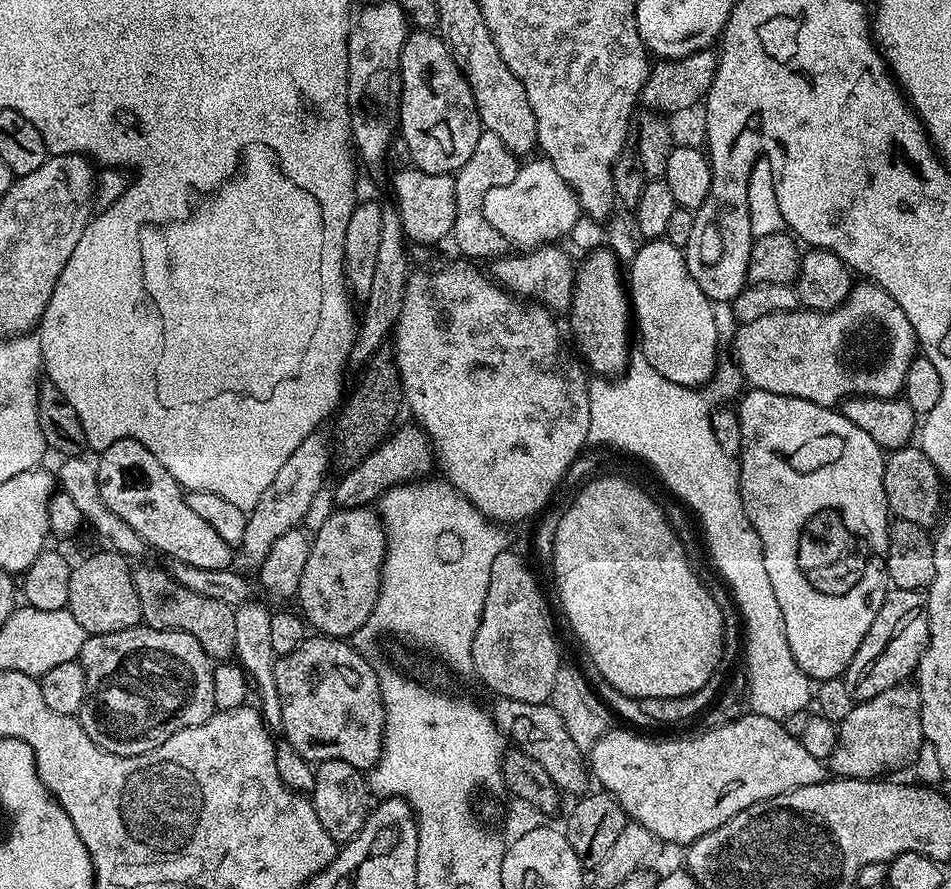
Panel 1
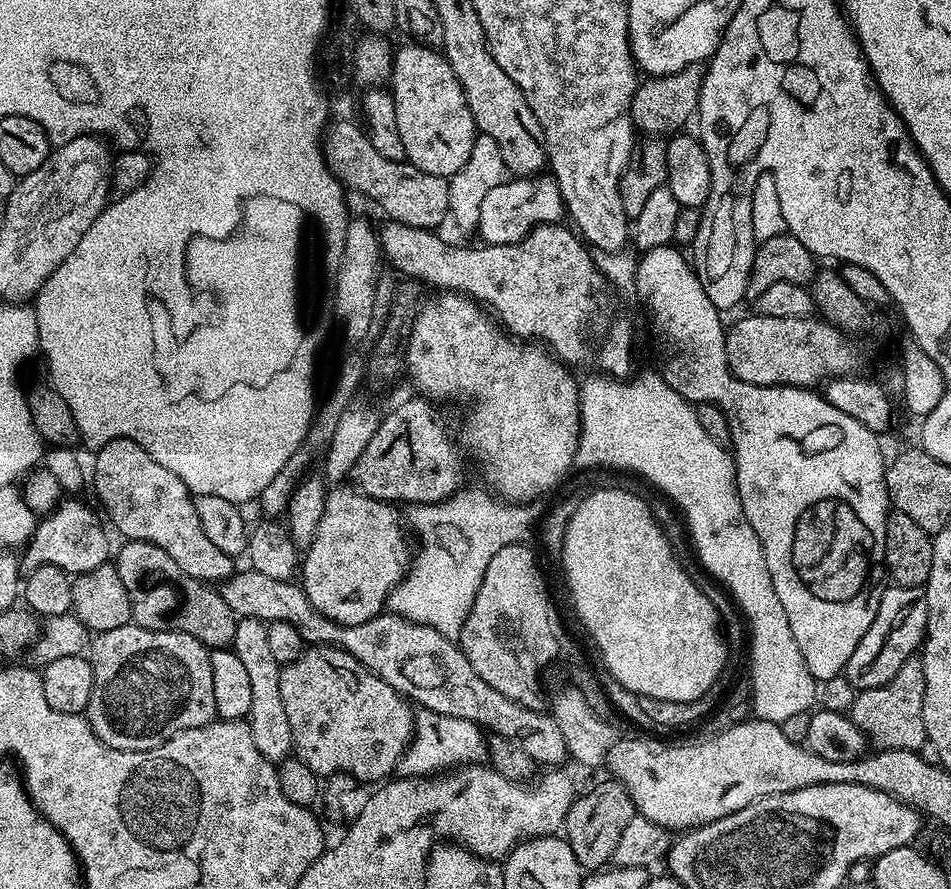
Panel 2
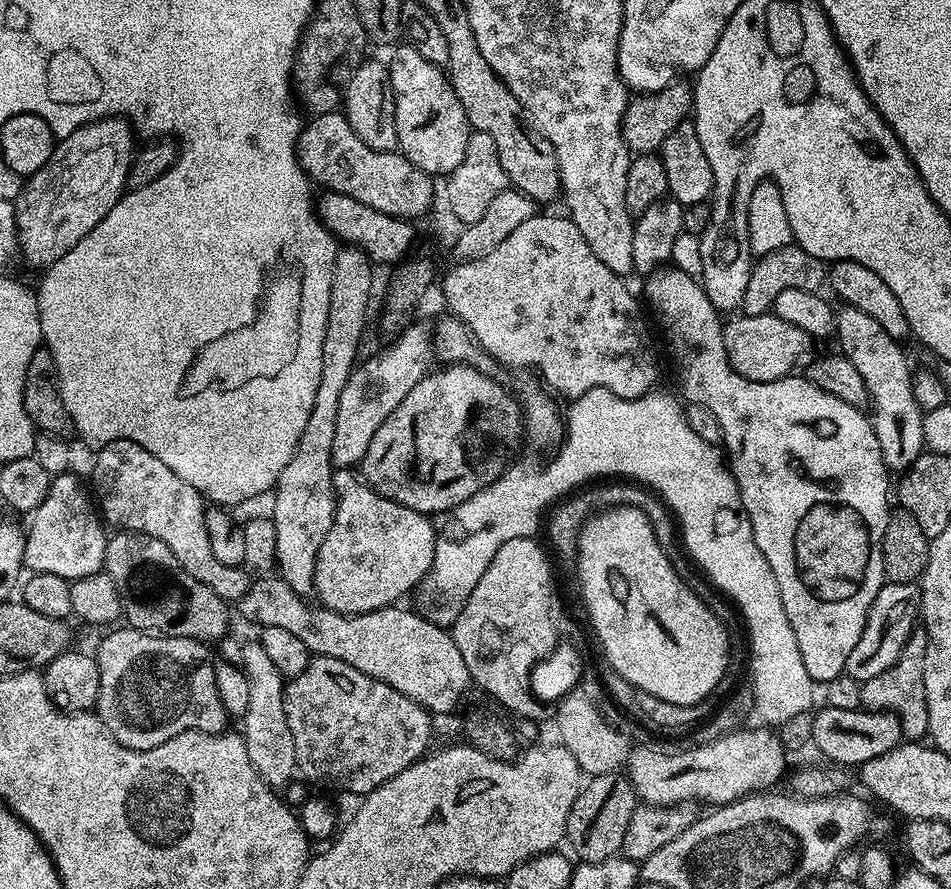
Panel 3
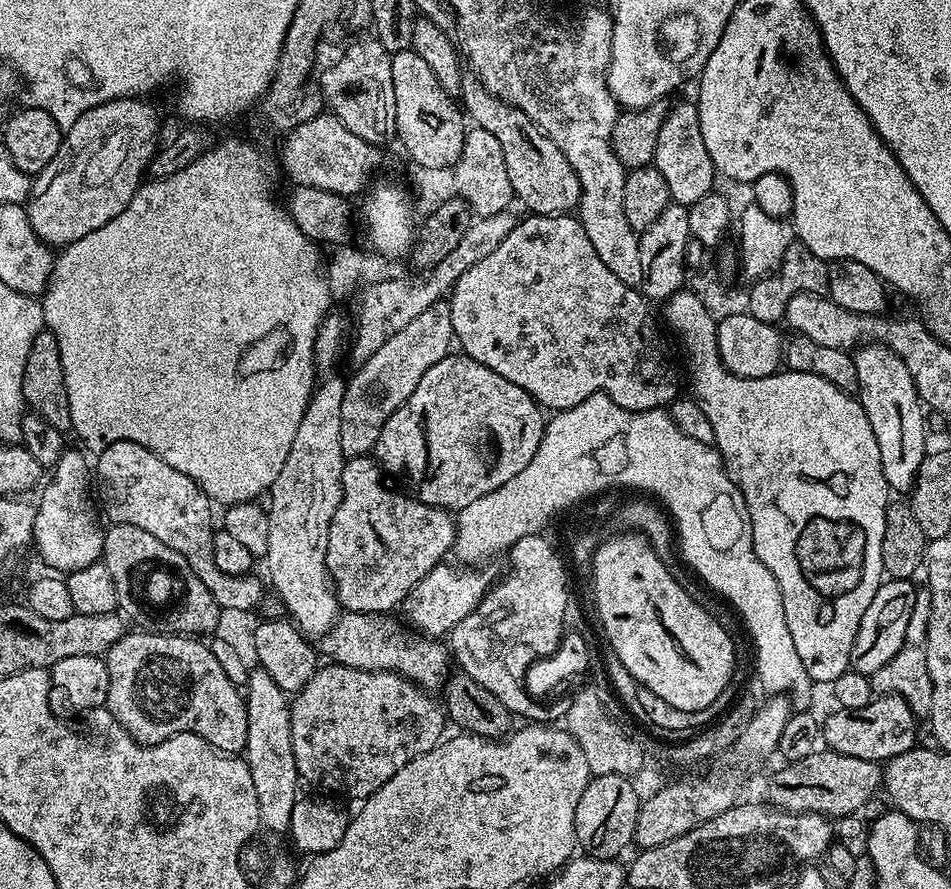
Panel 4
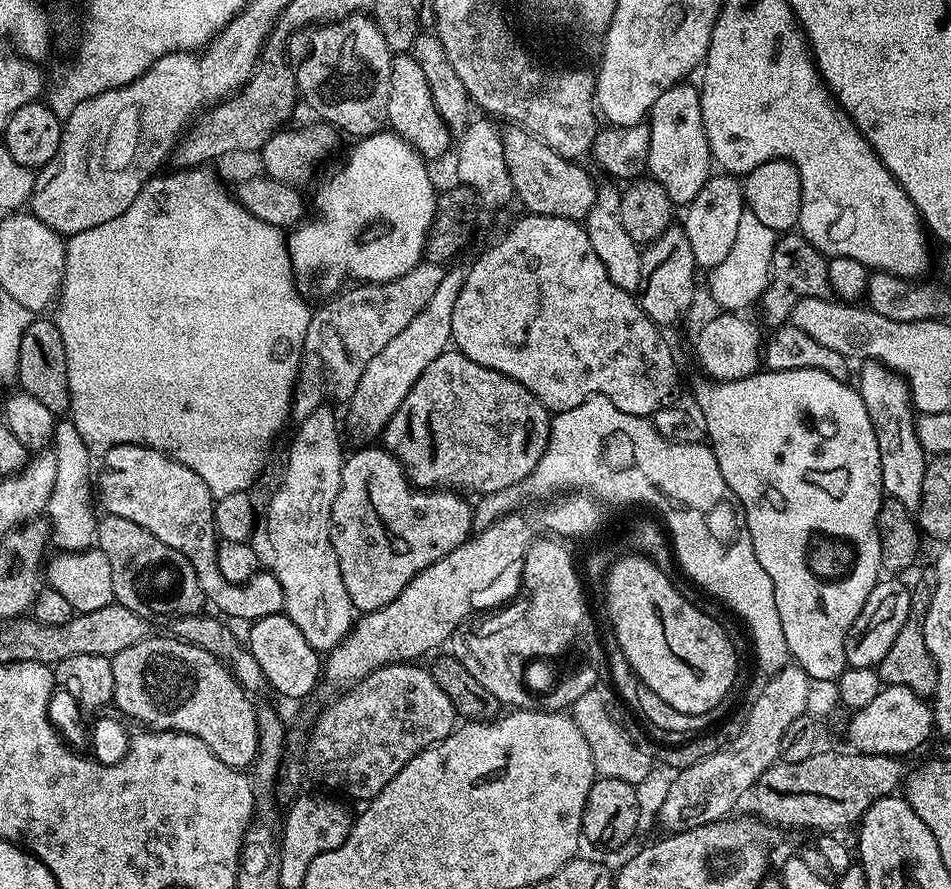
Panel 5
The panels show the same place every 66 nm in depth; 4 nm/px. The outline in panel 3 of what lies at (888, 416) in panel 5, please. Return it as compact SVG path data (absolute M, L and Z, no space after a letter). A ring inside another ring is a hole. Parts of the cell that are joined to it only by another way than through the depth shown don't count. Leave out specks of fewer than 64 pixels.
M841 307L836 312L835 335L840 338L839 351L854 362L858 374L866 382L870 397L870 419L872 429L878 438L882 458L889 473L903 474L925 451L924 412L914 402L912 385L913 365L908 365L908 356L901 345L870 314L862 314L857 308Z

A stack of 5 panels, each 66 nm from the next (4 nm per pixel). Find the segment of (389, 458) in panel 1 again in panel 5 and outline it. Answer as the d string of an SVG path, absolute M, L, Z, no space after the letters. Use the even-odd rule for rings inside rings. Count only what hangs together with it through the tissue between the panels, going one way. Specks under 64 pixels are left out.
M449 350L434 358L418 382L414 382L410 394L406 394L402 406L398 406L384 427L382 444L404 467L408 483L414 488L487 494L506 490L529 476L546 450L551 429L548 409L526 386L514 382L514 378L506 378L506 374L498 374L498 370L478 366L478 362L458 351Z

